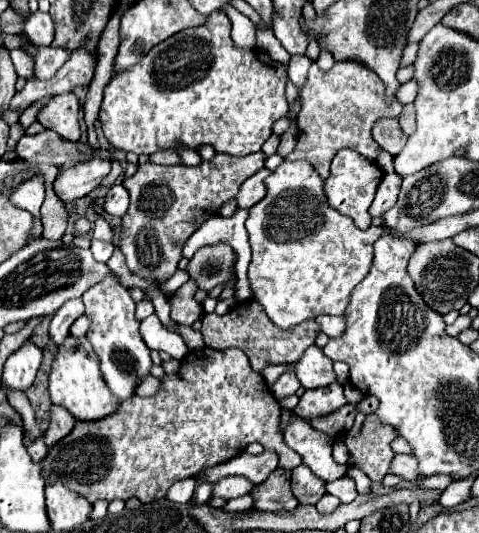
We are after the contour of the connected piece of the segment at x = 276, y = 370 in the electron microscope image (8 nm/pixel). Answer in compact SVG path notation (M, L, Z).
M267 366L267 368L261 372L261 376L263 376L265 382L271 386L285 370L287 370L287 366Z

